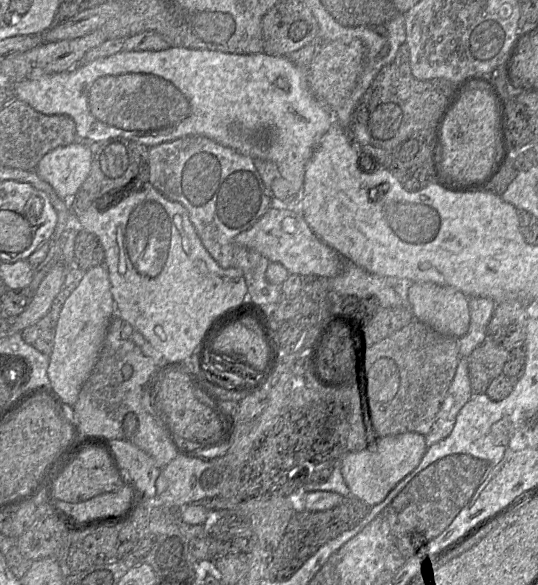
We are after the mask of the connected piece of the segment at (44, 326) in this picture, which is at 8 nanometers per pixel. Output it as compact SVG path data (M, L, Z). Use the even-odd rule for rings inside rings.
M55 297L47 314L21 331L22 339L45 355L52 352L56 324L63 304Z

